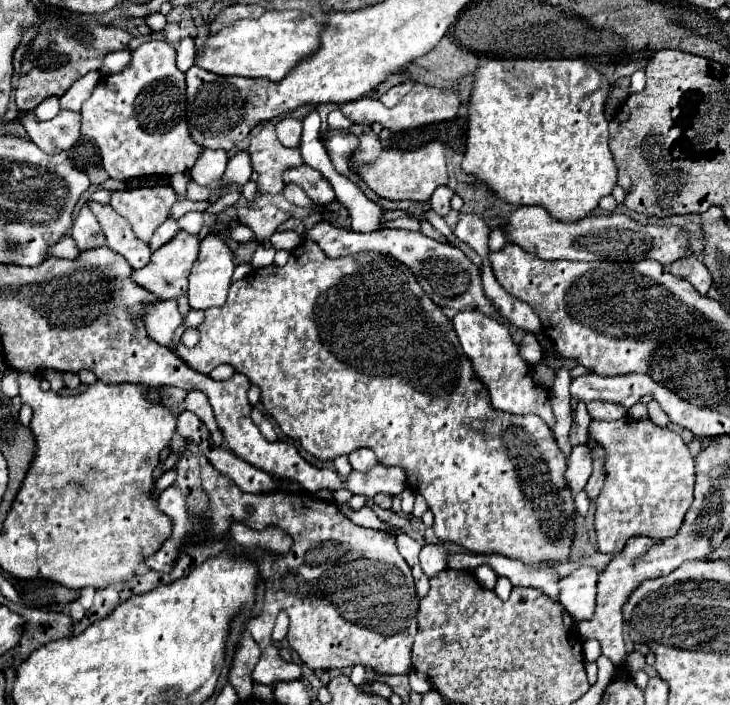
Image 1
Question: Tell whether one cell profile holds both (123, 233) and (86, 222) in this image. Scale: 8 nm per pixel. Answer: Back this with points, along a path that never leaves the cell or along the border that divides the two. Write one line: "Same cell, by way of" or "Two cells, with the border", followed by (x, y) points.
Two cells, with the border (86, 205), (88, 205), (91, 212), (97, 217), (98, 223), (102, 226), (106, 245)

